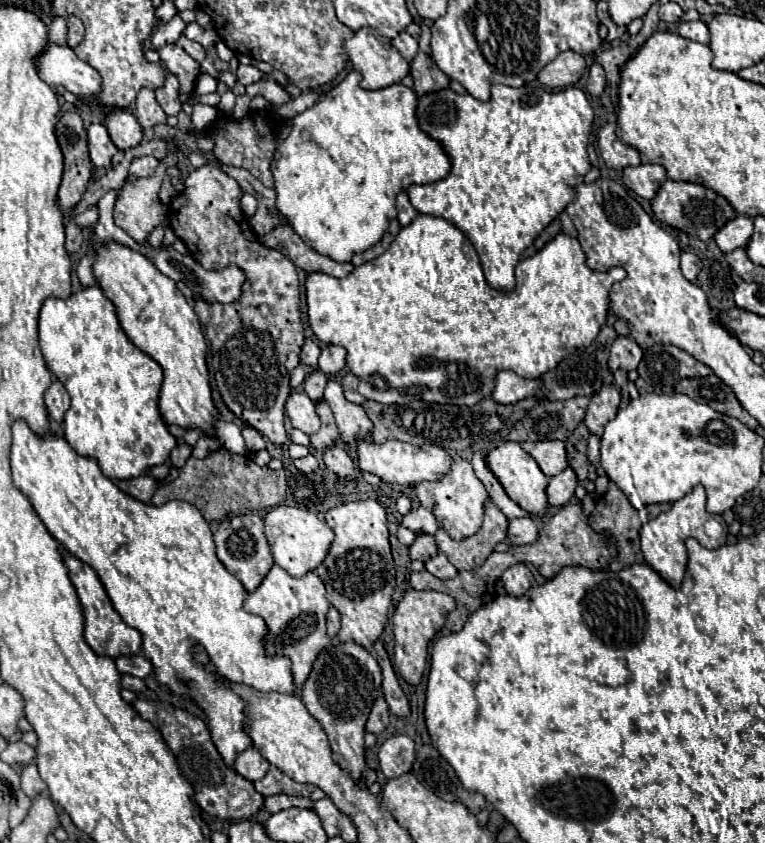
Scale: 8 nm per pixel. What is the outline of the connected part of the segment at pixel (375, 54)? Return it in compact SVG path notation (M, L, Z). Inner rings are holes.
M362 27L344 47L352 67L362 73L362 89L382 89L400 83L408 75L408 61L400 59L390 39L372 27Z

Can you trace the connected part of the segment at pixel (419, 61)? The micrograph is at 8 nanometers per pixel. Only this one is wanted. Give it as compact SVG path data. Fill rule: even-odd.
M422 25L422 35L418 43L420 43L418 55L410 61L410 75L414 79L416 95L446 89L448 77L436 67L436 63L430 57L430 31L426 25Z

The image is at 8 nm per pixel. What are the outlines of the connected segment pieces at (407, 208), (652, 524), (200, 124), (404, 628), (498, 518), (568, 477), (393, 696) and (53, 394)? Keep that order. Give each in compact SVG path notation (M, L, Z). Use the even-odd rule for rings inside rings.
M402 191L402 193L398 195L398 199L396 199L396 209L398 209L398 221L400 221L402 227L406 227L408 223L412 223L412 219L418 215L418 211L410 205L408 195L406 195L404 191Z
M696 485L686 497L682 497L680 501L676 501L672 505L670 511L660 513L656 519L648 521L642 525L640 529L640 543L642 543L642 553L644 559L650 567L654 567L670 585L680 587L684 571L686 571L686 545L684 539L686 537L694 537L698 539L706 549L716 549L726 543L726 537L710 539L704 531L704 523L710 519L710 513L706 511L706 493L702 485Z
M200 103L194 105L192 121L194 121L194 125L196 125L200 131L208 129L216 119L218 119L218 109L216 107L200 105Z
M410 589L404 595L404 599L398 603L394 617L392 617L392 629L394 629L394 639L396 639L394 657L396 657L398 673L404 677L406 683L410 683L410 685L420 683L424 669L426 669L428 643L442 629L446 615L454 609L456 609L456 601L450 595L438 593L438 591L414 591L414 589Z
M486 501L484 525L478 529L478 533L456 541L440 527L434 537L436 537L438 551L444 553L456 569L472 569L484 563L484 559L492 553L498 541L504 541L506 529L508 529L506 515L492 501Z
M568 467L562 473L550 477L548 487L546 487L546 497L548 497L548 505L550 507L562 507L564 503L568 503L574 497L574 489L578 485L576 473Z
M380 639L374 643L374 651L376 651L378 663L380 663L380 669L382 669L382 677L384 677L384 681L382 681L384 699L386 699L386 703L390 705L390 711L392 711L394 715L406 717L408 711L410 711L410 709L408 709L408 701L406 701L404 693L402 693L402 687L400 687L400 683L398 683L398 679L396 679L396 673L394 673L394 669L392 669L392 663L390 663L388 653L384 651L384 645L382 645Z
M54 381L48 387L48 391L44 393L44 403L46 403L50 419L54 419L56 423L62 423L66 411L70 409L70 397L68 397L64 385L58 383L58 381Z

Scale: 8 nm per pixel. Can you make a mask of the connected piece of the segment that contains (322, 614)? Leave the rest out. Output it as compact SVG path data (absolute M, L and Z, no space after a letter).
M274 565L266 575L264 583L248 595L244 609L254 615L260 615L266 621L266 651L272 655L276 653L290 657L294 683L296 687L302 687L312 669L314 659L330 643L330 639L326 637L326 613L330 609L330 603L326 599L322 579L314 571L308 571L304 577L292 577L282 567Z

